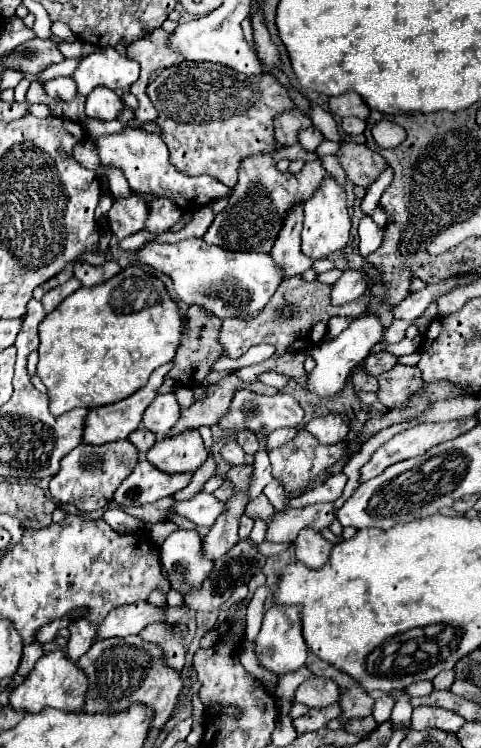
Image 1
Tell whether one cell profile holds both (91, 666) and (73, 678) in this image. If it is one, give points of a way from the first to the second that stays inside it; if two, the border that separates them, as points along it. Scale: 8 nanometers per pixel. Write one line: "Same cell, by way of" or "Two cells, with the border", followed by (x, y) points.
Two cells, with the border (76, 663), (77, 667), (86, 675), (88, 681), (88, 691), (86, 692), (83, 711)

